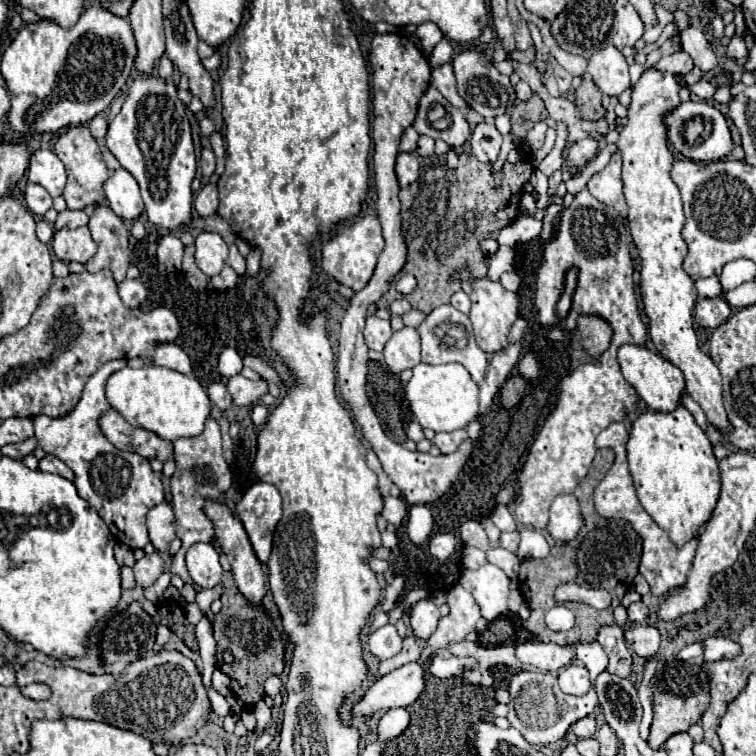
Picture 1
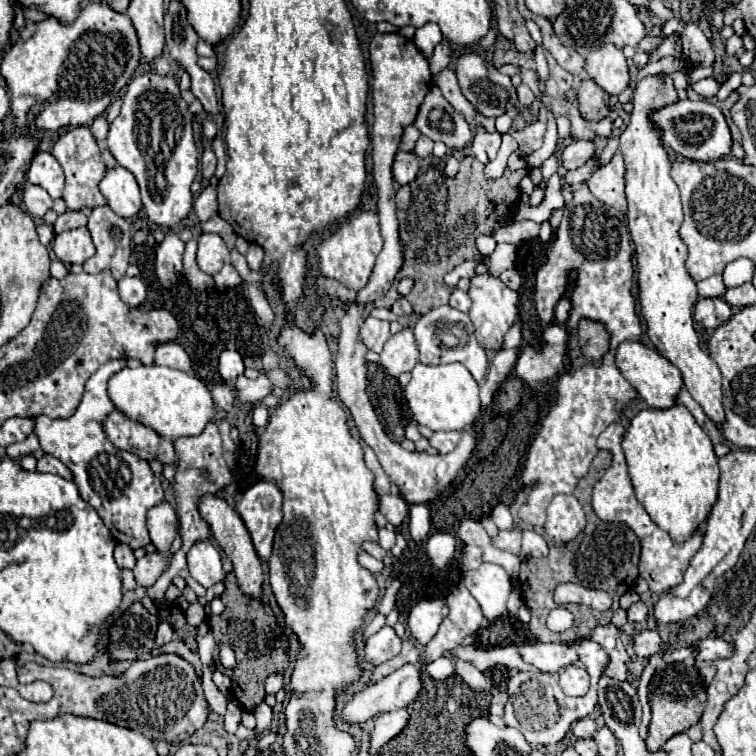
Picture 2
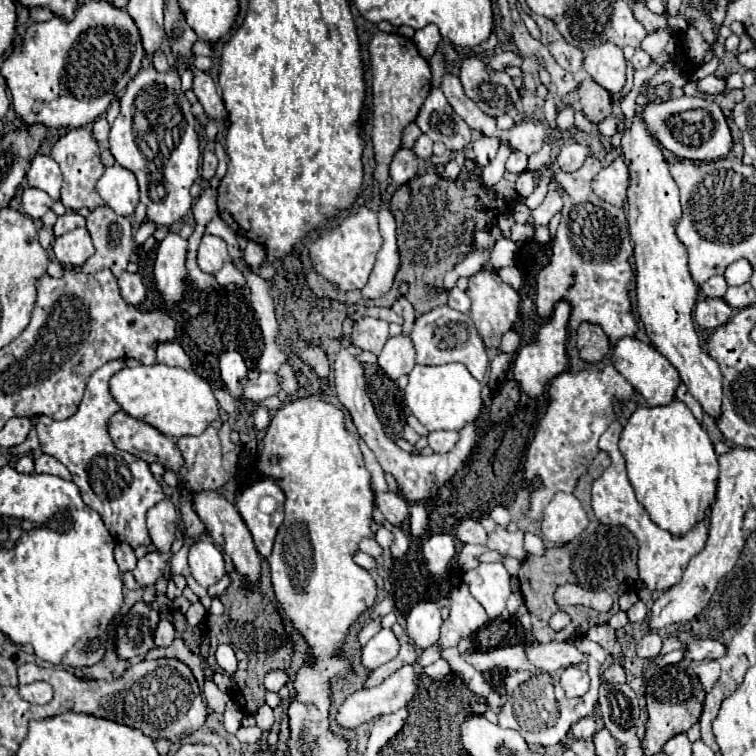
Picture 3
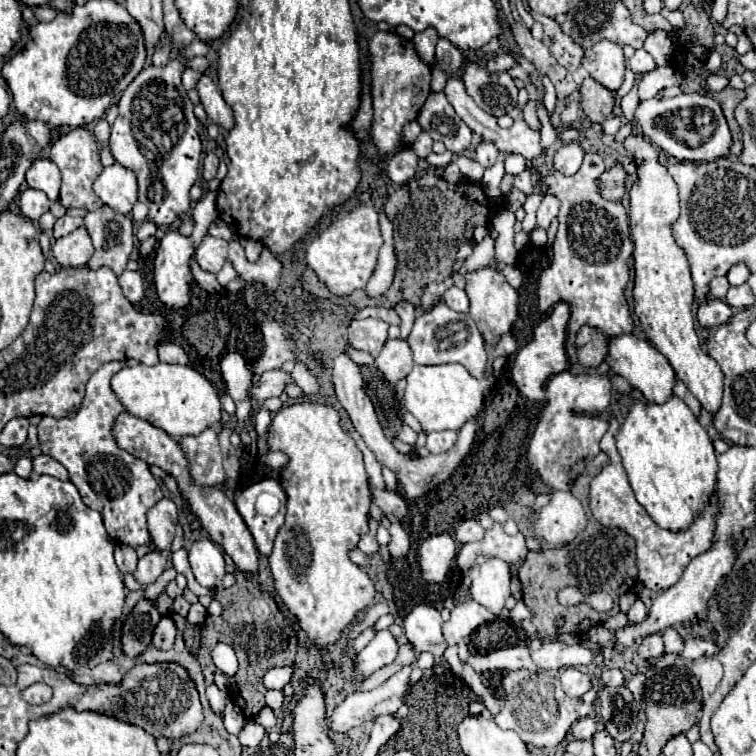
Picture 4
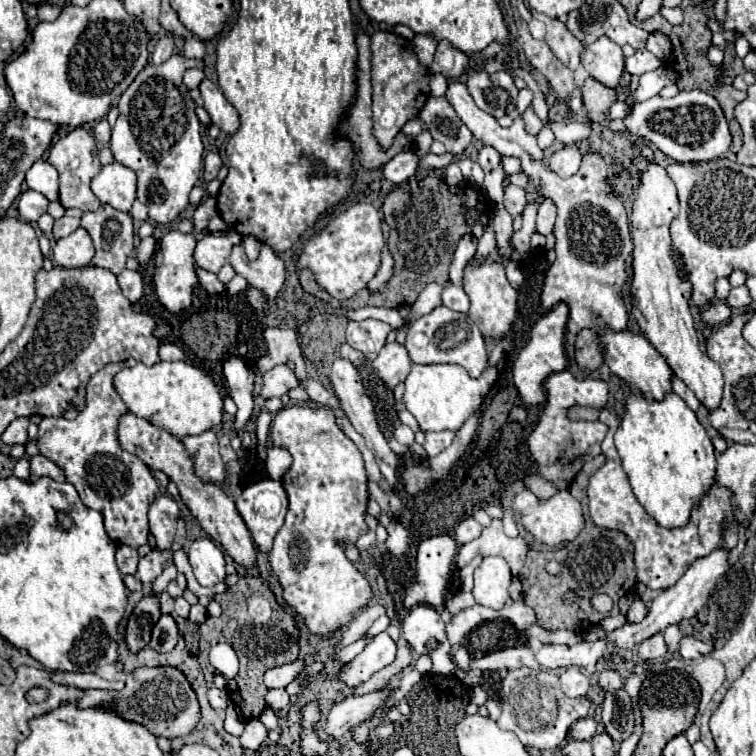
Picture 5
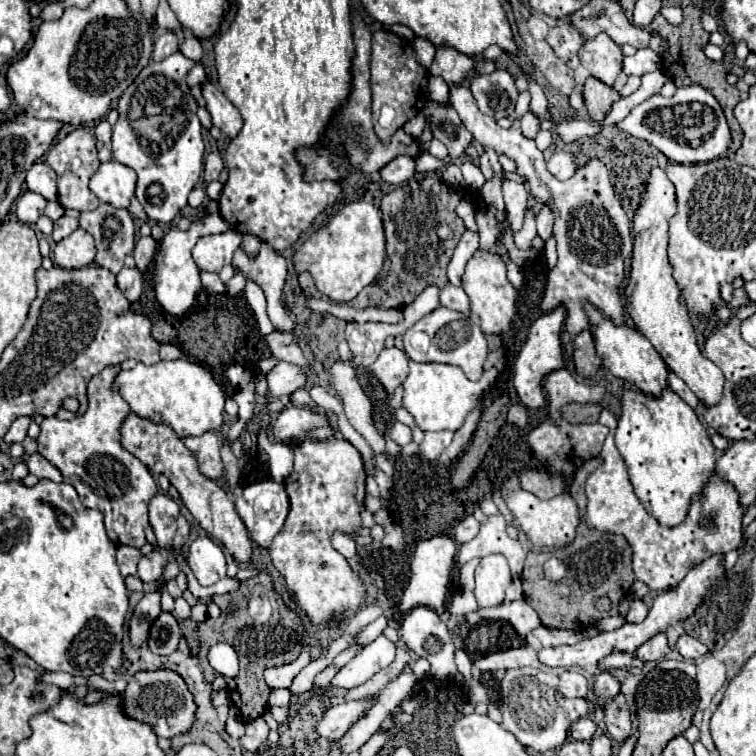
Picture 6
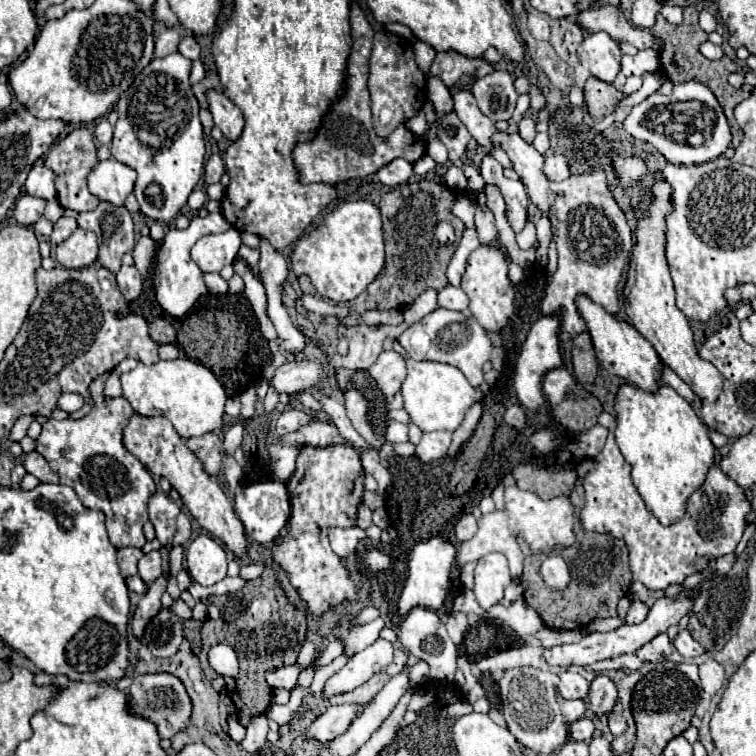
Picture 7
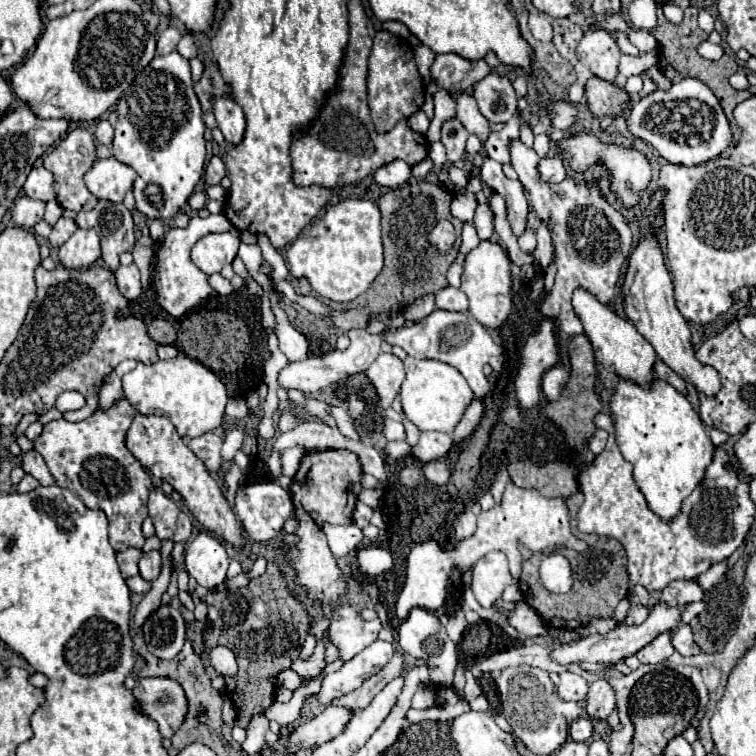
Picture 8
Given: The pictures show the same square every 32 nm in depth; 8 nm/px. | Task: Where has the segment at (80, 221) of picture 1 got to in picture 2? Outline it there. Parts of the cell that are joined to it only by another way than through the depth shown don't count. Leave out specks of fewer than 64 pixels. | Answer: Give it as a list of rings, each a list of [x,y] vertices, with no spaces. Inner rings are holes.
[[[66,210],[64,214],[58,216],[58,220],[54,224],[54,234],[62,234],[66,230],[74,230],[74,228],[80,228],[80,226],[86,226],[86,216],[82,212]]]

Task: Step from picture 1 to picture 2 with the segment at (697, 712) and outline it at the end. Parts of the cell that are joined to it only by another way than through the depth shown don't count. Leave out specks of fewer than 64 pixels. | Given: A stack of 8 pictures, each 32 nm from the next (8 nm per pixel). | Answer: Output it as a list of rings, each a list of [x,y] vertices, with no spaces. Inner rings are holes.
[[[682,662],[666,664],[650,680],[648,702],[652,708],[652,720],[648,726],[646,748],[650,752],[658,752],[668,738],[672,738],[680,732],[686,732],[692,724],[696,724],[700,720],[700,716],[704,712],[704,704],[706,704],[706,686],[704,686],[700,674],[694,670],[694,666],[688,666]]]

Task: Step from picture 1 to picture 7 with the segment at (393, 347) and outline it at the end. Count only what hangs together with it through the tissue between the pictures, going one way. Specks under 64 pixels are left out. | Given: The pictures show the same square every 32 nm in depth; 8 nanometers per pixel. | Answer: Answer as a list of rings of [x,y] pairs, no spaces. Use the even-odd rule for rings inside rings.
[[[394,350],[382,352],[378,360],[368,368],[368,374],[374,378],[378,390],[382,392],[386,404],[392,402],[394,394],[400,390],[404,378],[406,378],[406,364],[400,354]]]

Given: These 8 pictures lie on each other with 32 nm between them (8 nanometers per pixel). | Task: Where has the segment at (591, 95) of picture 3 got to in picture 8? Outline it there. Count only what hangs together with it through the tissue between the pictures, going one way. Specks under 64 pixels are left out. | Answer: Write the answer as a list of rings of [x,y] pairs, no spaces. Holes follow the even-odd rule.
[[[592,76],[586,82],[586,100],[596,118],[620,116],[630,112],[630,94],[612,82]]]

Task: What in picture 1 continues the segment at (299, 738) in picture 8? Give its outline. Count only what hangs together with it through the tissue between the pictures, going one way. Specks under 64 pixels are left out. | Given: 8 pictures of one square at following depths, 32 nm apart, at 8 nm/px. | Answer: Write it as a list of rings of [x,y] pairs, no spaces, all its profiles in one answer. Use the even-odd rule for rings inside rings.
[[[416,662],[382,676],[352,704],[352,718],[370,718],[380,710],[410,706],[424,690],[424,668]]]

